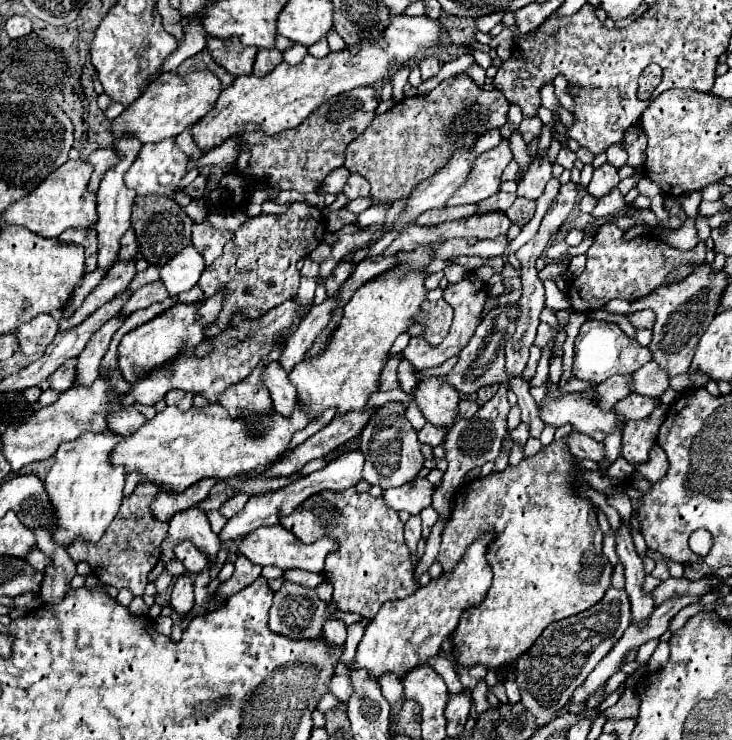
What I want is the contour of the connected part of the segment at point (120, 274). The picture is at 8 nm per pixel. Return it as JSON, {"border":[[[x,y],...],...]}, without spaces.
{"border":[[[117,261],[115,267],[111,267],[111,271],[107,271],[105,279],[85,297],[81,307],[75,309],[75,313],[71,317],[59,319],[59,331],[67,331],[67,329],[73,329],[79,323],[83,323],[83,319],[87,319],[87,315],[93,315],[101,305],[109,303],[119,291],[125,291],[133,277],[135,277],[135,261],[129,261],[129,263]]]}

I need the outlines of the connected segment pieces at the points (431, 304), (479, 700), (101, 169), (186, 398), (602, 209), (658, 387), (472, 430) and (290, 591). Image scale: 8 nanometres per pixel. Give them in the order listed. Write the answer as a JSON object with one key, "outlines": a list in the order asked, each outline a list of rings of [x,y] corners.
{"outlines":[[[[439,299],[439,301],[425,301],[423,311],[427,311],[427,319],[419,321],[423,325],[423,337],[431,345],[439,345],[451,327],[453,309],[449,303]]],[[[485,680],[479,681],[475,689],[472,691],[471,696],[473,699],[475,709],[478,714],[484,713],[490,707],[486,699],[487,692],[488,692],[488,688]]],[[[97,149],[97,151],[93,151],[93,153],[87,157],[87,163],[93,165],[93,175],[91,175],[91,181],[89,181],[89,193],[95,193],[95,191],[97,191],[101,177],[103,177],[105,171],[111,169],[117,161],[119,161],[119,157],[117,157],[117,153],[115,153],[113,149]]],[[[169,391],[165,395],[165,403],[187,411],[193,405],[193,397],[195,397],[195,393],[189,393],[189,391]]],[[[611,191],[607,197],[599,199],[595,209],[591,211],[591,217],[603,217],[603,215],[609,215],[609,213],[615,213],[615,211],[621,211],[621,209],[627,209],[627,203],[623,199],[623,195],[619,191]]],[[[649,361],[631,375],[631,393],[645,397],[661,397],[669,387],[669,375],[659,365]]],[[[503,383],[499,387],[499,391],[495,393],[495,397],[491,401],[487,401],[471,419],[457,419],[455,425],[449,429],[449,435],[447,435],[447,441],[445,441],[445,457],[449,461],[449,469],[445,471],[445,477],[443,477],[443,483],[441,487],[433,493],[433,507],[439,515],[437,523],[433,525],[431,529],[431,535],[427,539],[427,547],[425,547],[425,555],[423,555],[423,563],[419,563],[415,569],[415,580],[419,580],[423,571],[427,571],[433,561],[437,559],[439,555],[439,545],[441,545],[441,533],[443,533],[443,525],[447,523],[449,515],[451,515],[451,497],[455,495],[455,491],[461,487],[463,483],[463,477],[467,471],[475,469],[475,467],[481,467],[485,465],[487,461],[495,461],[499,451],[501,451],[501,441],[505,437],[505,425],[507,425],[507,413],[509,413],[509,403],[507,403],[507,391],[509,391],[509,385]]],[[[285,579],[281,589],[275,591],[273,605],[269,609],[269,629],[273,633],[283,635],[287,639],[321,639],[323,623],[327,619],[333,619],[333,613],[327,611],[327,603],[317,597],[315,589],[309,589]]]]}

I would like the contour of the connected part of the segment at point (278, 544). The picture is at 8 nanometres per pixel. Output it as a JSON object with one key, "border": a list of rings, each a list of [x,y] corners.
{"border":[[[273,525],[273,527],[259,527],[257,531],[247,535],[245,539],[241,539],[239,551],[241,551],[241,555],[245,555],[249,561],[253,561],[257,565],[275,565],[283,571],[305,569],[305,571],[313,571],[313,573],[323,573],[325,557],[329,553],[335,553],[337,545],[339,543],[335,543],[335,539],[331,539],[331,535],[325,535],[323,539],[317,539],[311,545],[305,545],[299,539],[295,539],[295,535],[291,535],[291,531],[287,531],[285,527]]]}

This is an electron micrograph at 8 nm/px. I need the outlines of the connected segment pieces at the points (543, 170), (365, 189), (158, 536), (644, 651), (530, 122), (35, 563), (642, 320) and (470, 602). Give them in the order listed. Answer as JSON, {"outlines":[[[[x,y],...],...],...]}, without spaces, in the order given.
{"outlines":[[[[533,159],[523,181],[517,185],[517,197],[539,199],[549,179],[551,179],[551,163],[547,159],[543,159],[543,161]]],[[[353,173],[349,175],[345,187],[343,187],[343,193],[347,199],[357,199],[357,197],[367,197],[369,195],[369,183],[363,175],[359,173]]],[[[139,483],[135,491],[127,499],[123,499],[115,523],[107,527],[107,535],[103,535],[99,543],[83,543],[83,539],[77,539],[71,547],[67,547],[71,559],[87,561],[93,575],[103,585],[111,585],[117,589],[125,587],[133,593],[133,597],[141,597],[147,587],[147,575],[161,557],[161,541],[167,537],[169,529],[169,523],[161,523],[151,515],[149,505],[157,497],[157,493],[159,487],[155,487],[153,483]]],[[[649,639],[641,649],[639,649],[639,655],[637,655],[637,661],[639,663],[647,663],[649,661],[649,657],[653,655],[653,651],[655,651],[655,647],[659,645],[659,639]]],[[[525,117],[519,127],[519,133],[525,139],[525,143],[531,143],[533,139],[537,139],[541,135],[541,127],[543,127],[543,123],[539,117]]],[[[33,549],[27,555],[27,561],[31,561],[31,567],[37,567],[37,571],[45,571],[45,567],[51,565],[51,559],[43,551],[39,551],[39,549]]],[[[645,309],[634,314],[625,314],[625,316],[637,329],[652,329],[655,323],[655,314],[651,309]]],[[[491,533],[481,535],[467,547],[463,559],[449,573],[441,573],[441,577],[431,579],[427,585],[419,587],[417,593],[409,595],[407,599],[387,601],[379,609],[375,619],[369,621],[369,625],[365,627],[365,635],[357,649],[355,665],[365,667],[373,677],[381,677],[389,671],[403,677],[413,667],[437,655],[441,651],[441,643],[459,625],[461,615],[467,609],[479,605],[491,587],[493,573],[485,557],[491,541]]]]}

